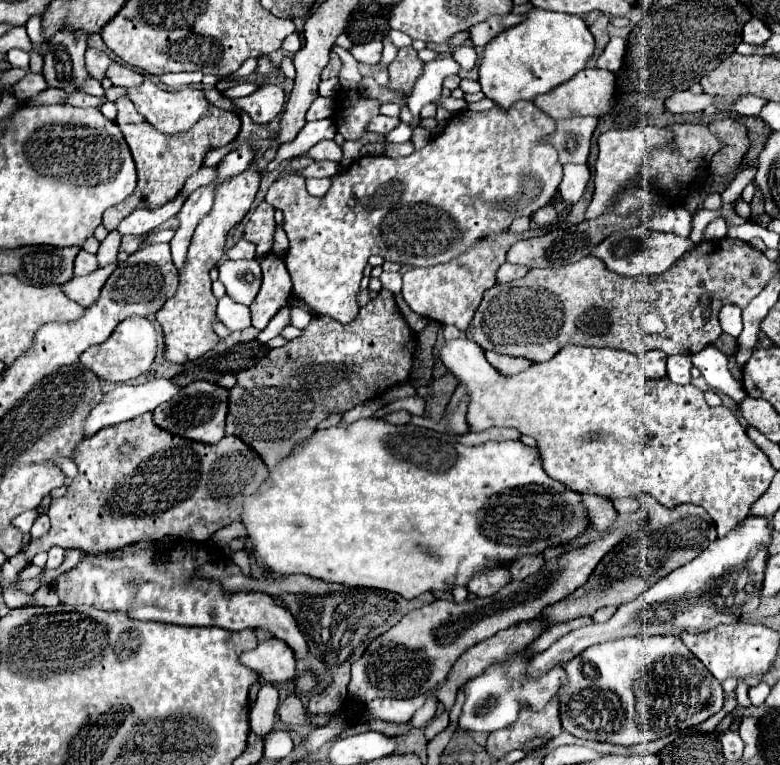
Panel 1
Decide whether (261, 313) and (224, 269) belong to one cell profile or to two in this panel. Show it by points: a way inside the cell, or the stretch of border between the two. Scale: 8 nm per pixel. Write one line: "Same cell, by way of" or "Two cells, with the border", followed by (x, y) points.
Two cells, with the border (250, 306), (253, 303), (253, 300), (255, 300), (255, 298), (257, 297), (257, 294), (259, 293), (262, 284), (262, 268), (260, 263)

